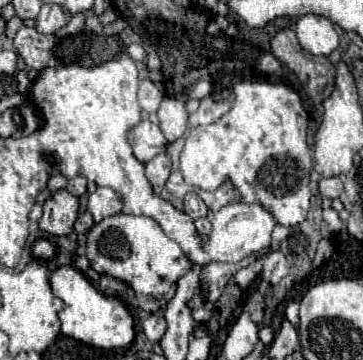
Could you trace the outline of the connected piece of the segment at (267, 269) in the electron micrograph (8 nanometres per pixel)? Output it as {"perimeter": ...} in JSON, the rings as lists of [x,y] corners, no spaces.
{"perimeter":[[[281,251],[265,255],[263,273],[261,273],[263,279],[267,279],[269,283],[279,283],[287,273],[289,273],[289,263]]]}

